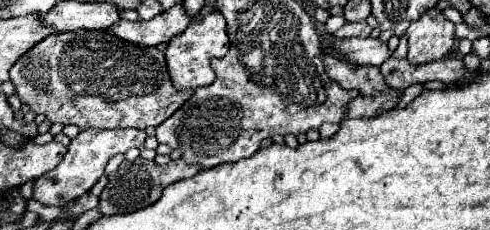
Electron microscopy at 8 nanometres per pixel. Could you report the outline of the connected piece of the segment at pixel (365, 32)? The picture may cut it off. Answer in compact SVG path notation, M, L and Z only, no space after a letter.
M358 21L358 23L346 23L334 35L344 39L344 37L370 37L370 33L372 33L372 29L366 25L366 21Z

